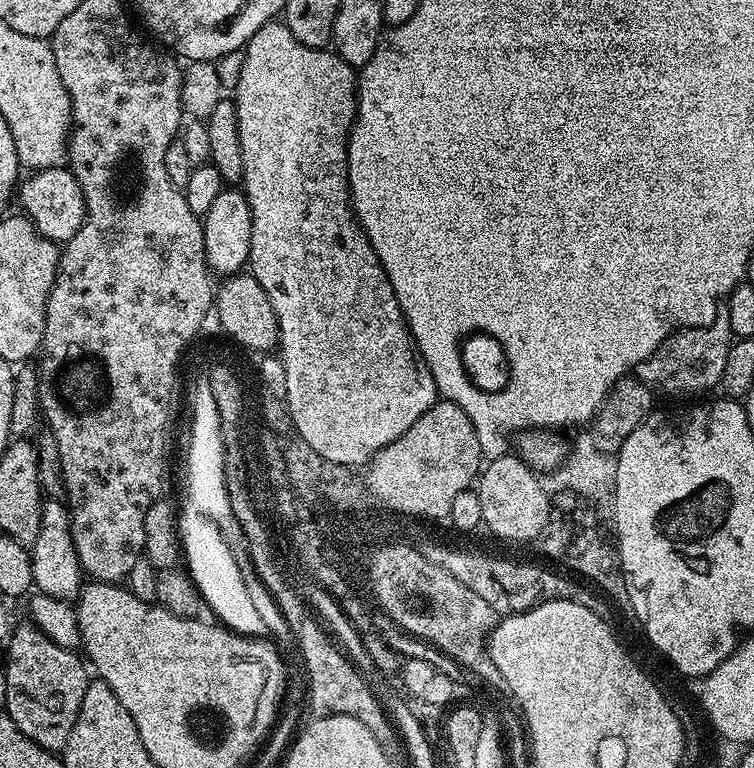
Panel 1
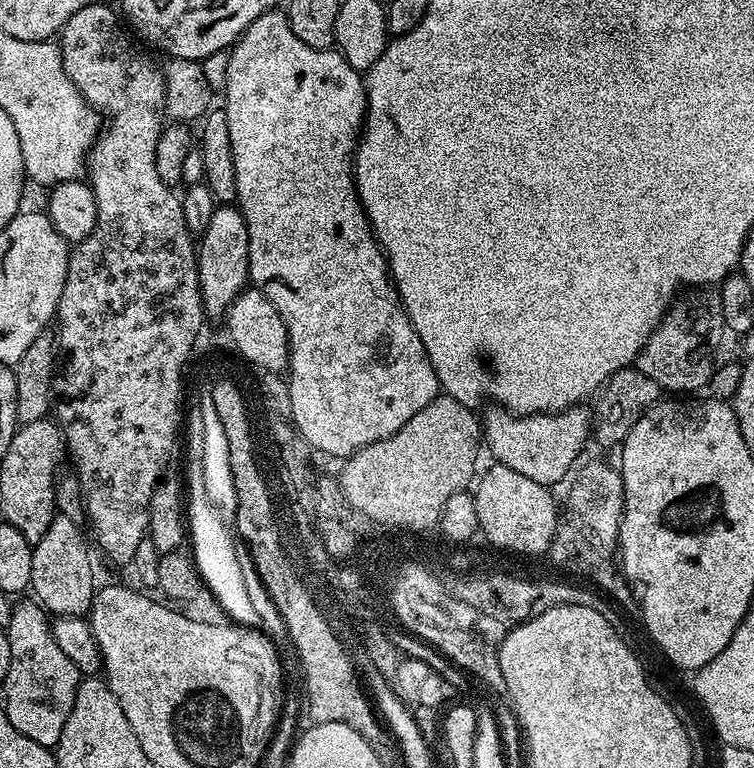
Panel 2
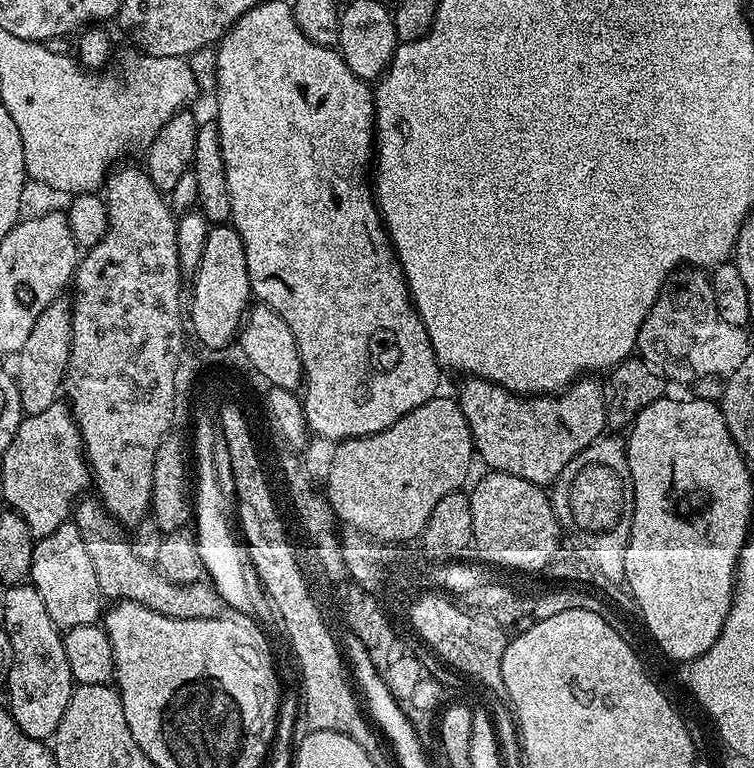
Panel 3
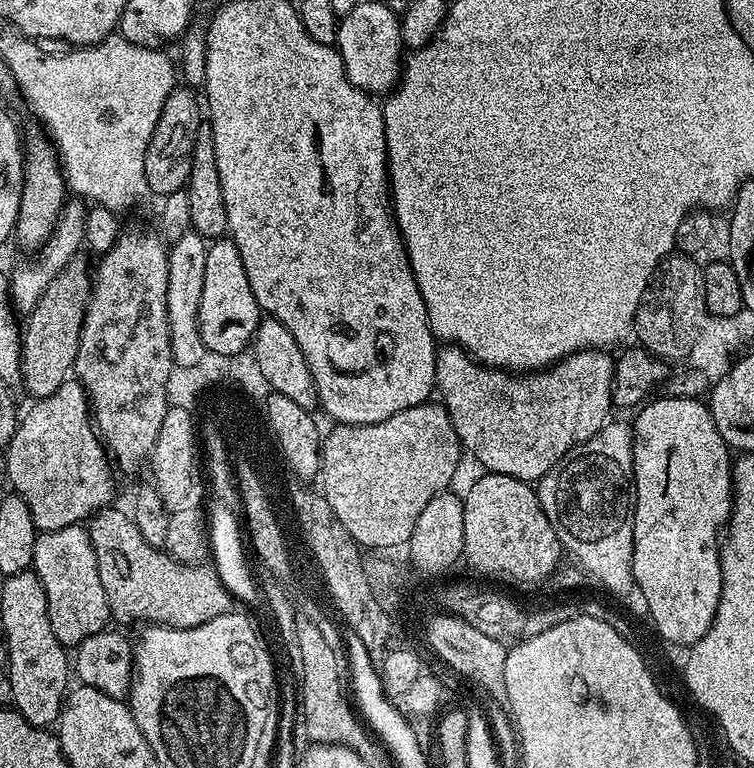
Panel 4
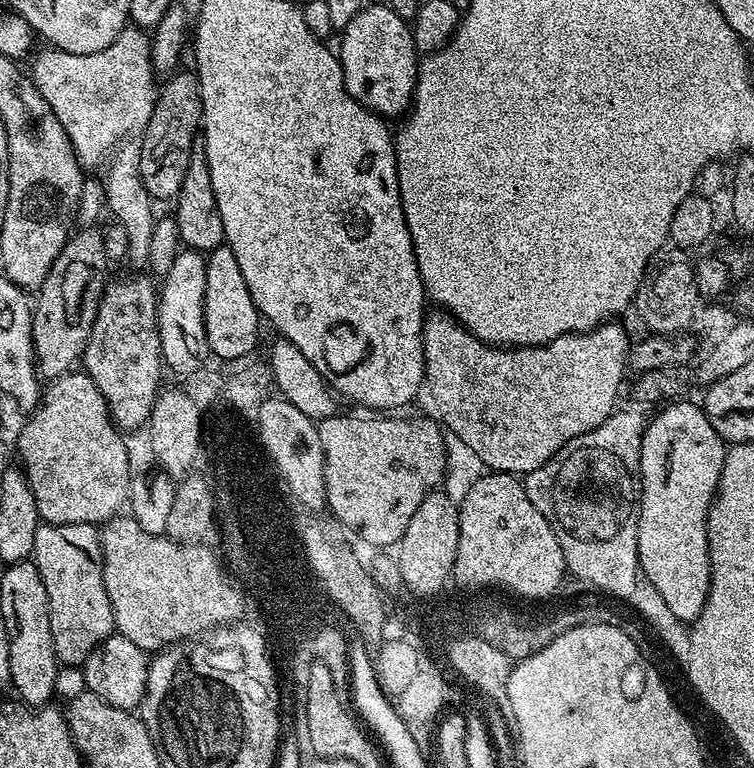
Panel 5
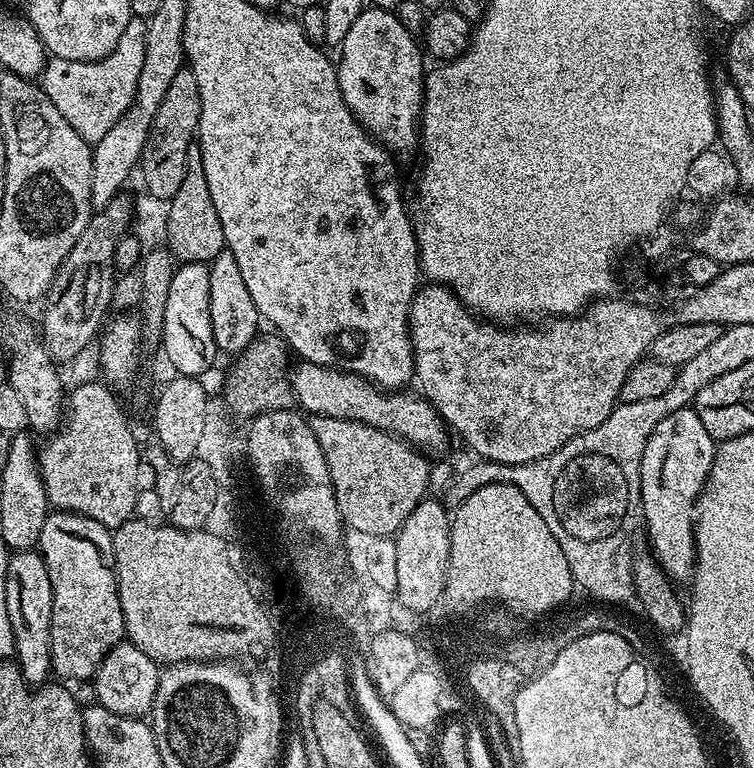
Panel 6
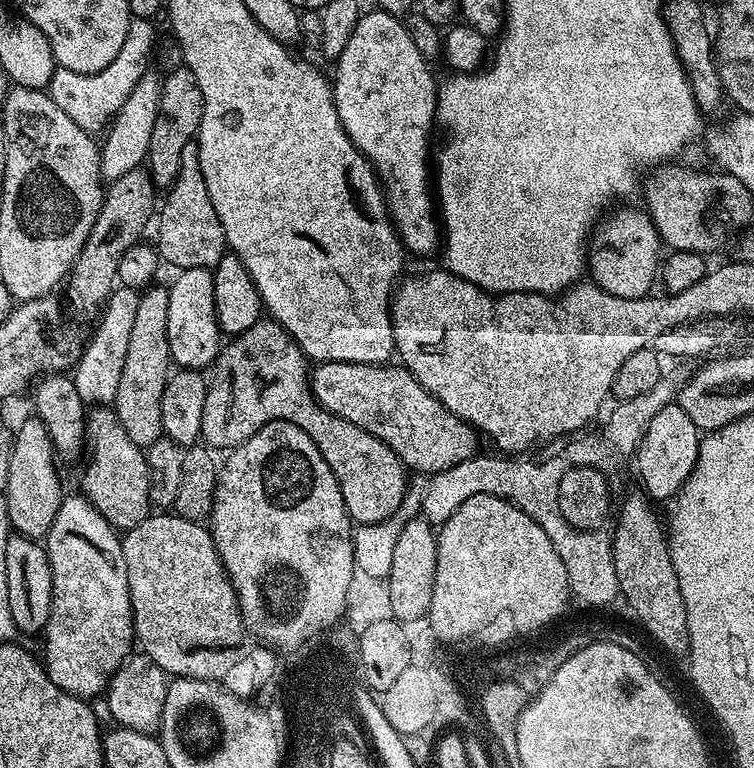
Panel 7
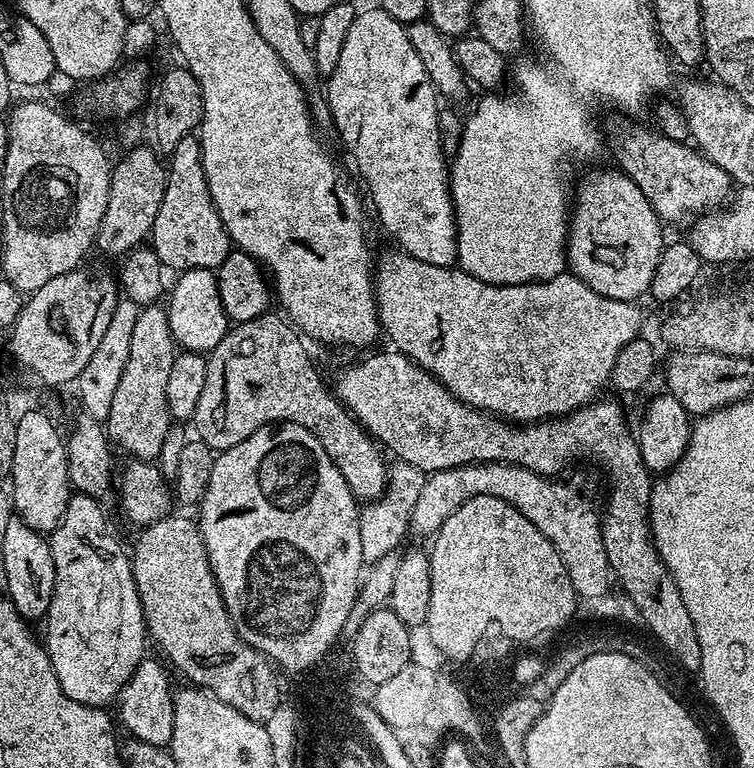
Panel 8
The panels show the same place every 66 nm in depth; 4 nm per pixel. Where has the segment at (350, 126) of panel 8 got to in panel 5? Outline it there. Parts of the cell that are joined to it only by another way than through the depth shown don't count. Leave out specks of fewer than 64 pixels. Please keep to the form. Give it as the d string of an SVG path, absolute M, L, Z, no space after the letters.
M376 4L360 9L339 33L338 55L344 89L362 106L385 118L403 117L407 113L412 95L416 92L418 53L409 21L403 20L392 8Z

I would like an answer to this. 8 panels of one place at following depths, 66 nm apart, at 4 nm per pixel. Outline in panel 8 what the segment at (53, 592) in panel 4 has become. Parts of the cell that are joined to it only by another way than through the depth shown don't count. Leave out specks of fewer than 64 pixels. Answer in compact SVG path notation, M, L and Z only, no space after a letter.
M76 492L68 500L64 521L50 534L54 558L54 594L46 617L46 647L54 674L66 698L74 698L74 702L82 702L91 708L107 709L108 703L111 700L113 703L119 697L130 674L134 674L141 660L145 659L146 629L129 553L112 537L104 512L105 505L99 500L84 492Z

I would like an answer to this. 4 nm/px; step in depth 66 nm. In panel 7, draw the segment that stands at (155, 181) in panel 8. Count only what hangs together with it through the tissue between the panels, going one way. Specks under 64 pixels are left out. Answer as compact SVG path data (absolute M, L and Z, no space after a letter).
M144 170L122 174L122 178L113 180L107 185L104 204L90 230L90 238L86 238L66 280L68 304L78 315L95 317L104 308L105 301L117 287L116 271L118 262L122 262L122 254L126 254L130 246L141 243L143 236L140 235L143 234L148 219L151 216L153 219L154 205L157 203L156 195L158 189L152 183L151 175Z

